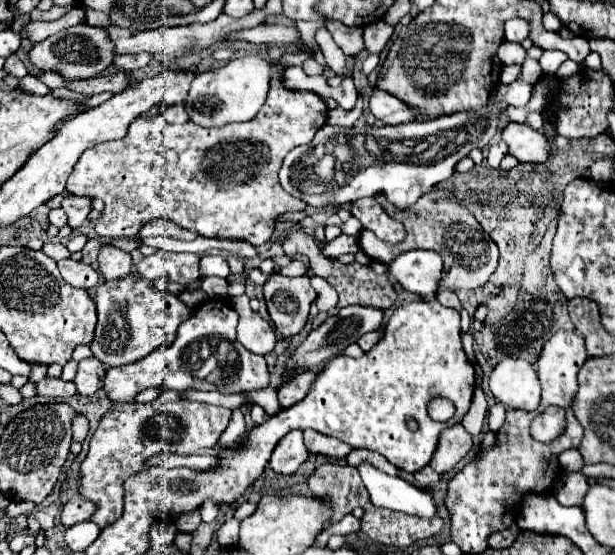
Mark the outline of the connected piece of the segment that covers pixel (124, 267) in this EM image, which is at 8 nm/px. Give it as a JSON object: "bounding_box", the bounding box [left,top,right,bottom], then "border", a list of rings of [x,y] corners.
{"bounding_box":[98,243,132,279],"border":[[[104,243],[100,247],[98,263],[100,263],[100,271],[102,271],[104,279],[122,279],[132,273],[130,253],[124,253],[122,249],[116,249],[108,243]]]}

